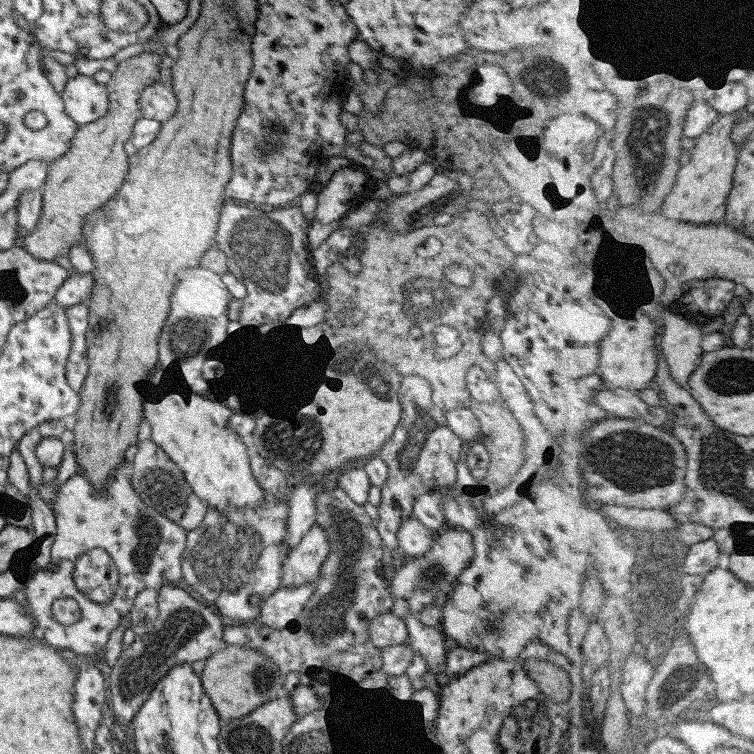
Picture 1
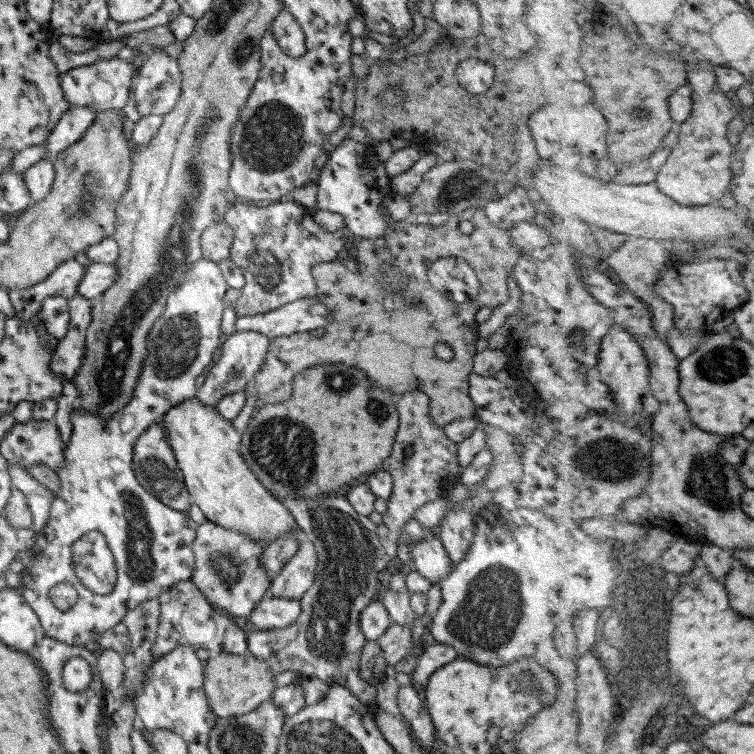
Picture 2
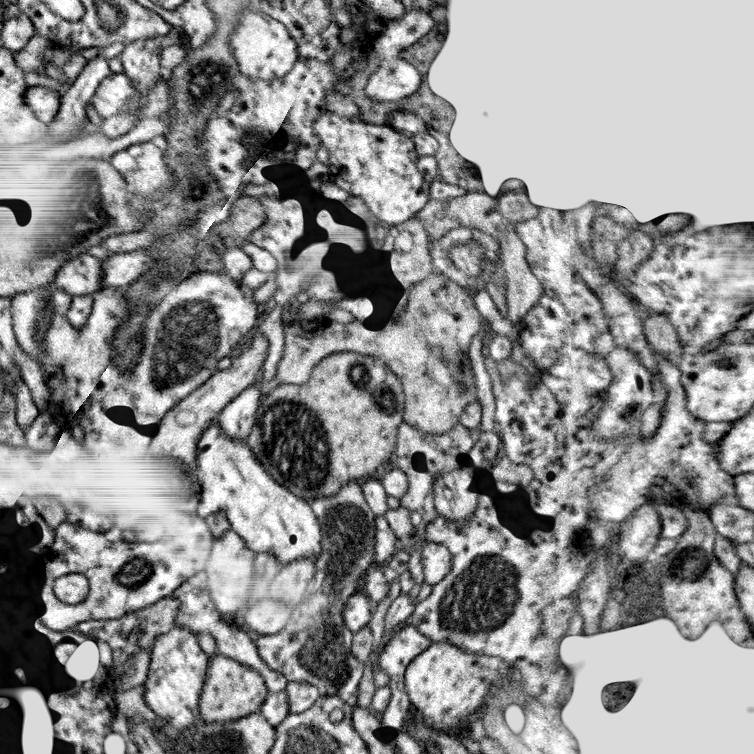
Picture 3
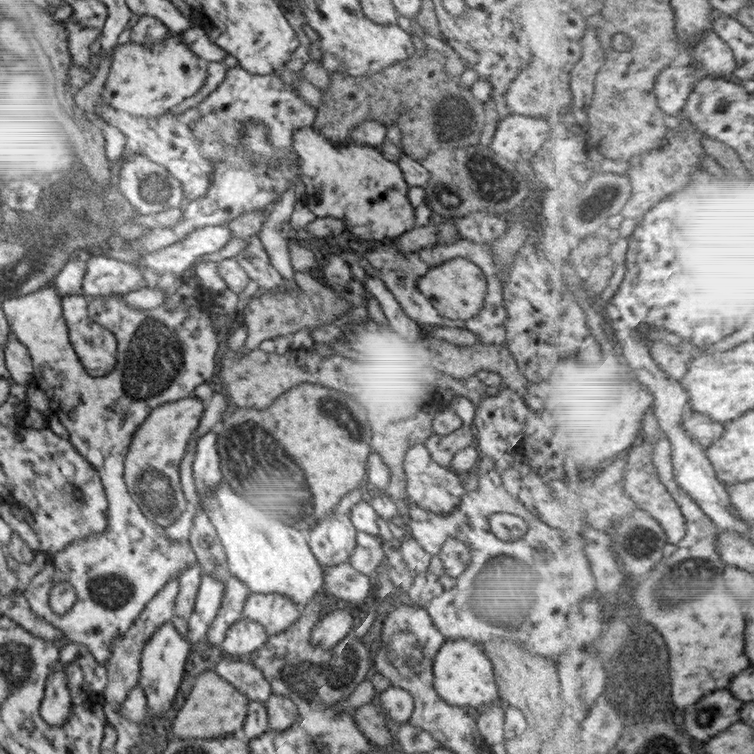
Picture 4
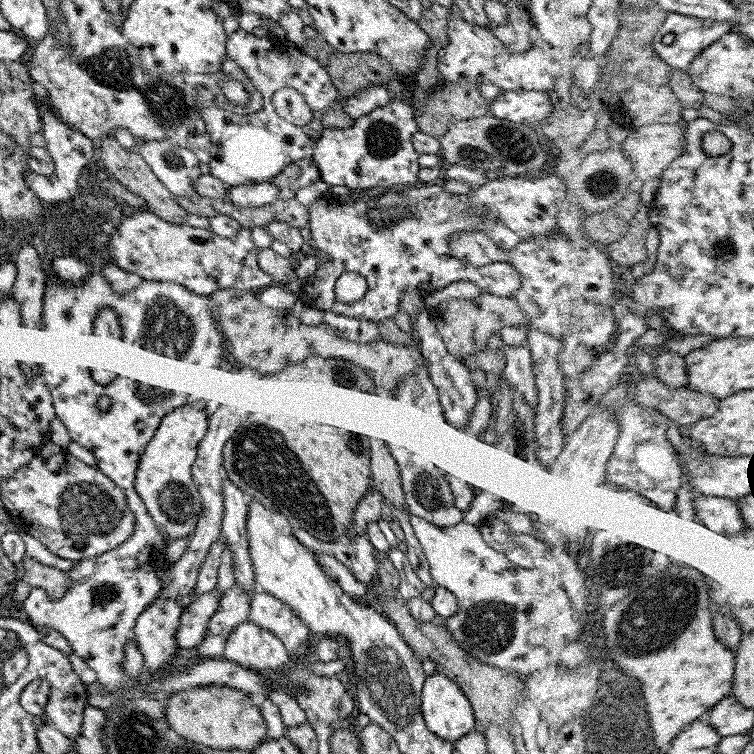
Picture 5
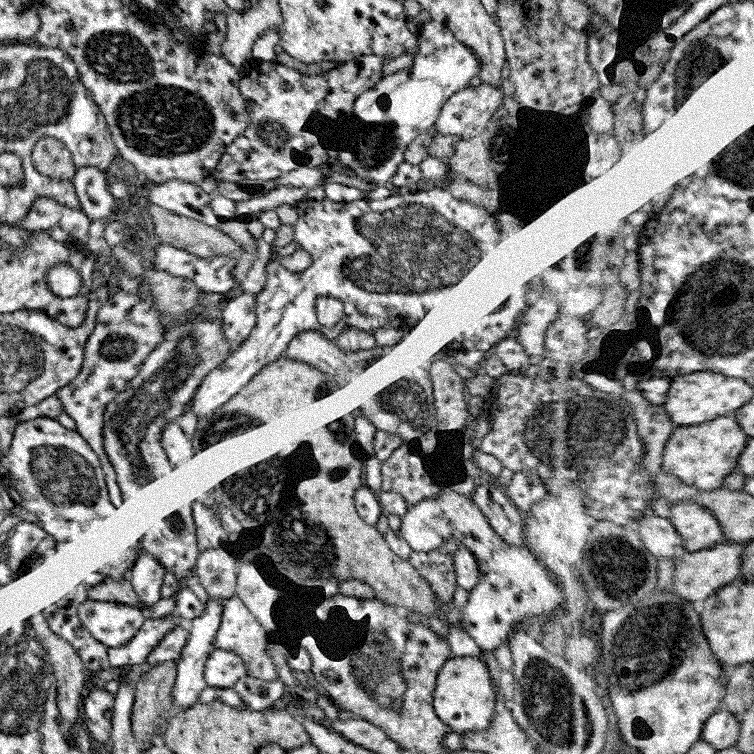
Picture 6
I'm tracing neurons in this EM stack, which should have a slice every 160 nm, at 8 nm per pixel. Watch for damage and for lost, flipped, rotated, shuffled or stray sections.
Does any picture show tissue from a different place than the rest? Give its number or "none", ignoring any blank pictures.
none

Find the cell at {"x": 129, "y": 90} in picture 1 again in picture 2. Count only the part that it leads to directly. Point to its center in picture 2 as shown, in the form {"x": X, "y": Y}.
{"x": 80, "y": 210}

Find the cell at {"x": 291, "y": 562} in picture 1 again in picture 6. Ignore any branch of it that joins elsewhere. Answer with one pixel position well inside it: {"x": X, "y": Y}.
{"x": 240, "y": 633}

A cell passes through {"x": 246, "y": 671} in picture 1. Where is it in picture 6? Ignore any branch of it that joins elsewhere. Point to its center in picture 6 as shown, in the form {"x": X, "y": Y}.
{"x": 218, "y": 738}

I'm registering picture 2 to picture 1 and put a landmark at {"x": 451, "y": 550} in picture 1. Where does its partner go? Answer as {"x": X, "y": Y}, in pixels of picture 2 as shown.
{"x": 445, "y": 556}

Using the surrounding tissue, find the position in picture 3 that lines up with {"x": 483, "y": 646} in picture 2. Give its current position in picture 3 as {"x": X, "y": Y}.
{"x": 464, "y": 634}

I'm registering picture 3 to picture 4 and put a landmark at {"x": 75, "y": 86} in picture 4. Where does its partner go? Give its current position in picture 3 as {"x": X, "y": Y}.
{"x": 69, "y": 96}

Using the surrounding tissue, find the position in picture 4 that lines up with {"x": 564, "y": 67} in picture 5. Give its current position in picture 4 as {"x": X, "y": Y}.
{"x": 555, "y": 90}

